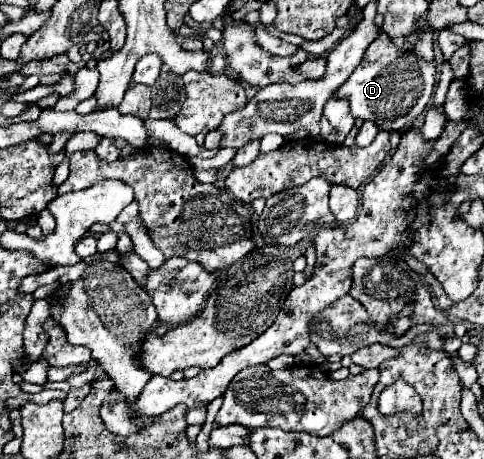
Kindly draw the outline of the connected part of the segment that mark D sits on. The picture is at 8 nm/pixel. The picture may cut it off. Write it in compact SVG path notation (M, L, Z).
M380 31L380 35L368 45L362 63L354 69L348 81L338 87L334 95L348 99L354 117L374 121L384 131L398 131L416 119L430 103L430 95L434 93L436 83L434 73L434 63L426 63L412 53L400 53L392 39Z

